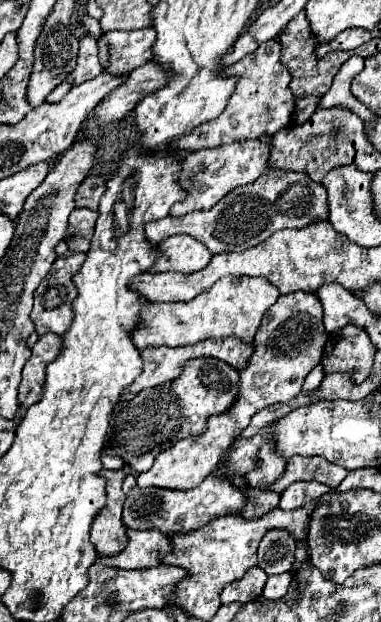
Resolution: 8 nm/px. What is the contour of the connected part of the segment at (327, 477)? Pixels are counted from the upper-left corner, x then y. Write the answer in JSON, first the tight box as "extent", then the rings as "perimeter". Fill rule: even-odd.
{"extent":[268,456,348,492],"perimeter":[[[292,456],[288,460],[286,472],[282,474],[282,478],[272,484],[268,490],[274,492],[282,492],[286,486],[290,486],[292,482],[304,480],[304,482],[320,482],[320,484],[328,484],[330,488],[338,488],[338,484],[346,478],[348,470],[336,464],[330,464],[328,460],[322,460],[320,456]]]}

